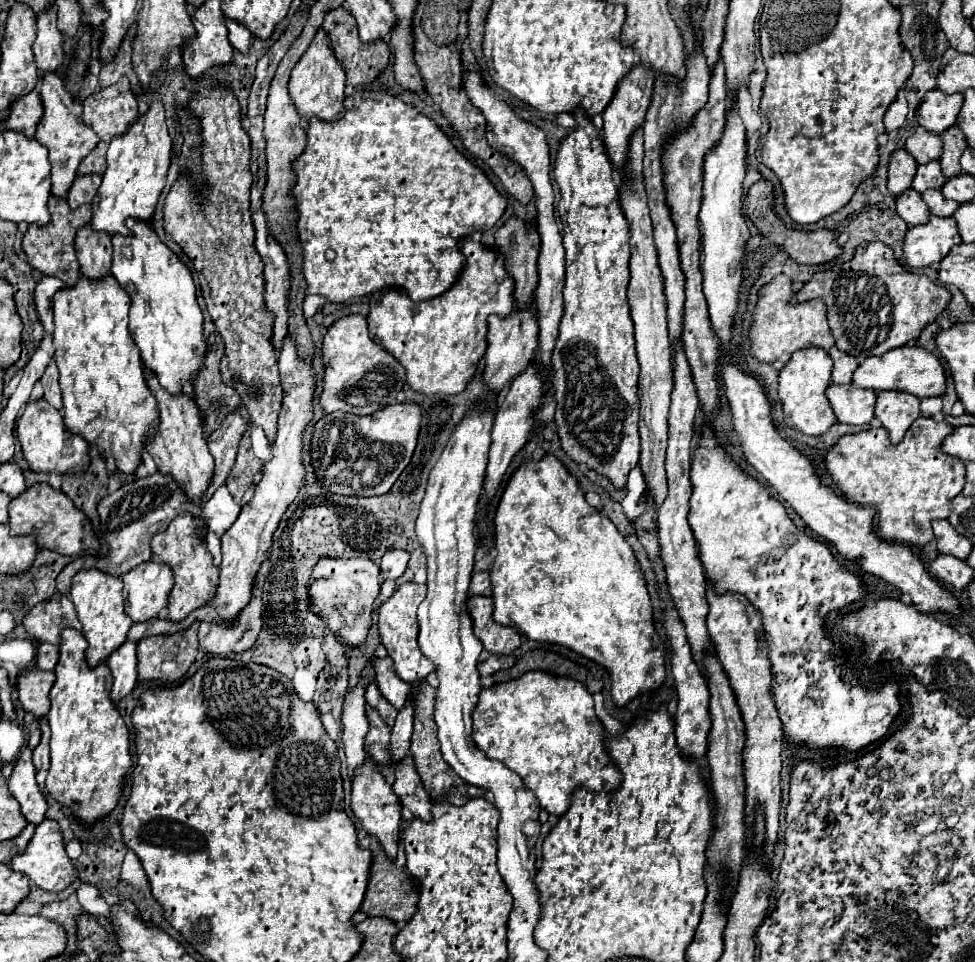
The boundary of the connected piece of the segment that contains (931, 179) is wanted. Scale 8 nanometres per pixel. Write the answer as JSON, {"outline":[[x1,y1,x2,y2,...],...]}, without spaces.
{"outline":[[935,160,935,162,931,162,931,164,921,164,921,166,917,168,917,174,915,174,915,180,913,180,913,188,915,188,919,194,923,194,923,192,929,190,929,188,939,190,945,182,947,182,947,178,943,176,939,162]]}

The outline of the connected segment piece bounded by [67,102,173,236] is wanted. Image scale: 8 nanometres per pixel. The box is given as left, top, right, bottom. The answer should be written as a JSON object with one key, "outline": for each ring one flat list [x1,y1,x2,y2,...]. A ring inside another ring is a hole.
{"outline":[[151,104,149,112,139,118,123,136,111,140,107,150,107,172,101,176,77,176,75,184,69,190,67,202,75,210,83,204,91,204,93,196,93,220,91,228,97,232,107,232,109,236,123,234,129,236,129,228,125,226,127,218,135,218,141,222,151,222,159,196,165,188,167,170,171,164,173,142,165,124,165,108,163,104]]}

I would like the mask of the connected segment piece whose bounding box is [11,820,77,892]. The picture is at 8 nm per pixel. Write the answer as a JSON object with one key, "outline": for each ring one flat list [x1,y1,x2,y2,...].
{"outline":[[43,820,43,824,37,826,25,854,15,856,11,860,11,868,15,872,21,872,21,874,29,876,29,880,33,884,37,884,39,888,49,890,49,892,61,892,77,880,77,870,75,870,71,858,65,852,65,842,63,842,63,836,61,836,61,828,55,820]]}

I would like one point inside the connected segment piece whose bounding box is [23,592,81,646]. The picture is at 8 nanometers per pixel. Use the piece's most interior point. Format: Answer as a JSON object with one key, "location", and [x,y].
{"location":[45,621]}

